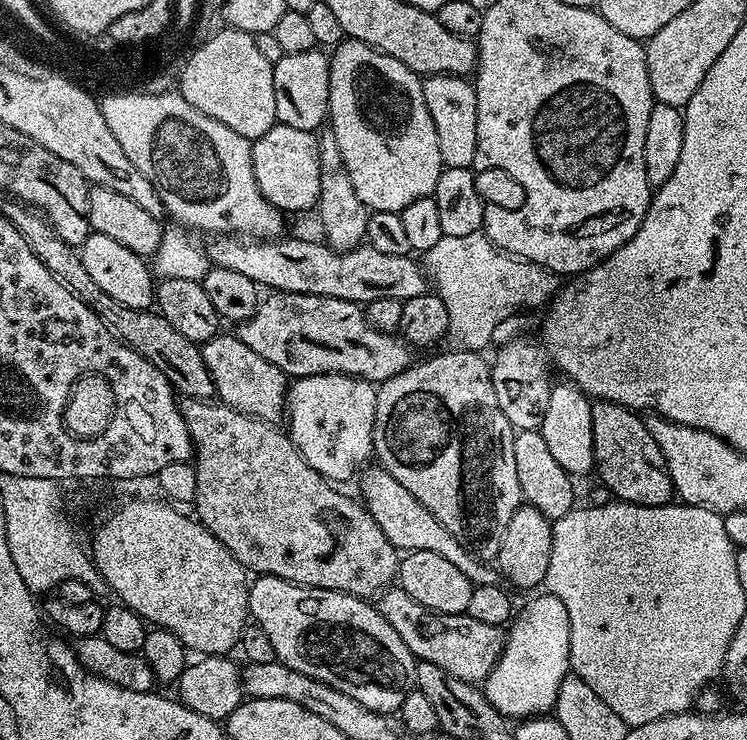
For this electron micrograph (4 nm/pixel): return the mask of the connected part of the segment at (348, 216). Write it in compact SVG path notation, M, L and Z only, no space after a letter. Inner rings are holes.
M324 130L318 136L320 142L320 158L318 170L322 177L322 186L318 190L318 202L314 209L320 215L320 228L324 231L323 239L328 247L347 250L361 247L368 234L369 208L358 198L358 190L354 190L354 182L350 182L350 170L346 170L346 162L342 162L342 150L338 150L338 142L330 130Z

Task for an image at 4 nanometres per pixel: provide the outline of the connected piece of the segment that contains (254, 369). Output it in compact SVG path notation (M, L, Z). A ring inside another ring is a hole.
M221 334L204 343L200 353L206 362L206 370L210 370L219 403L228 404L242 414L269 422L279 421L279 416L281 419L285 415L289 377L278 370L278 366L266 362L266 358L254 354L246 342L239 340L235 334Z

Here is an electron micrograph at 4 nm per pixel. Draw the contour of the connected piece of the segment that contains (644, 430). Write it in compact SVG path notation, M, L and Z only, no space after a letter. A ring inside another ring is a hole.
M608 400L593 401L591 434L594 439L594 470L614 495L611 497L621 503L642 506L660 506L673 499L674 489L664 466L664 455L641 415Z

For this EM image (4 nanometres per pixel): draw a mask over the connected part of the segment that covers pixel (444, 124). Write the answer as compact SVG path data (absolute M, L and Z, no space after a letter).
M440 72L436 76L425 76L422 83L426 110L430 110L430 118L434 118L434 130L438 130L438 150L442 154L445 168L472 168L474 154L478 150L478 102L475 83L471 79L452 76L448 72Z

